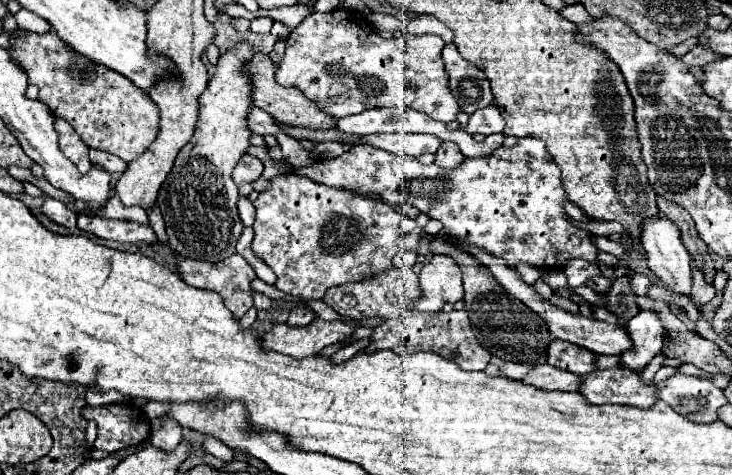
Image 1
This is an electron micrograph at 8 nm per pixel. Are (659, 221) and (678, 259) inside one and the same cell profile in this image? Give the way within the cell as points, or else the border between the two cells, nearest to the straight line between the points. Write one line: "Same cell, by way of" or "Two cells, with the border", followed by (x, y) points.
Same cell, by way of (663, 242)

